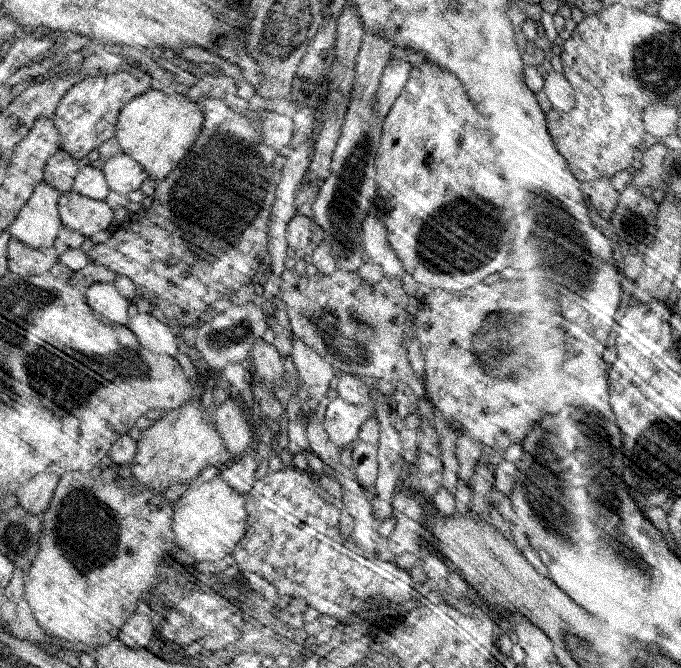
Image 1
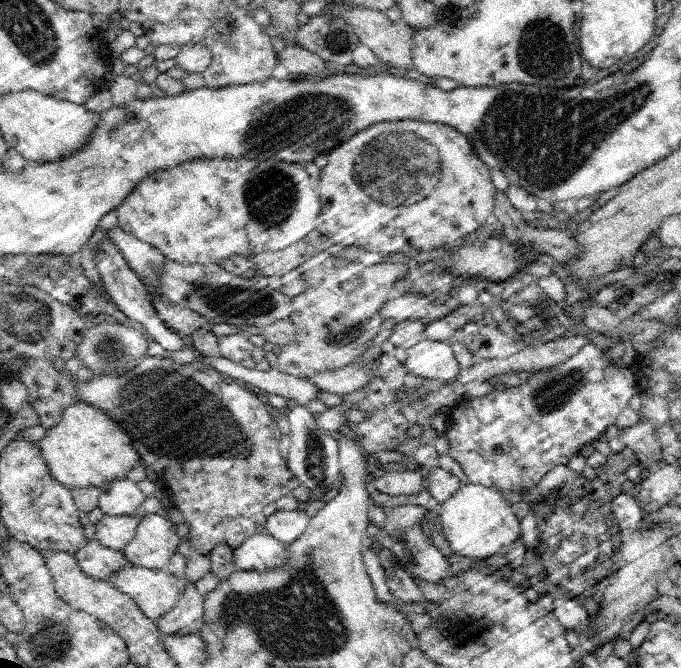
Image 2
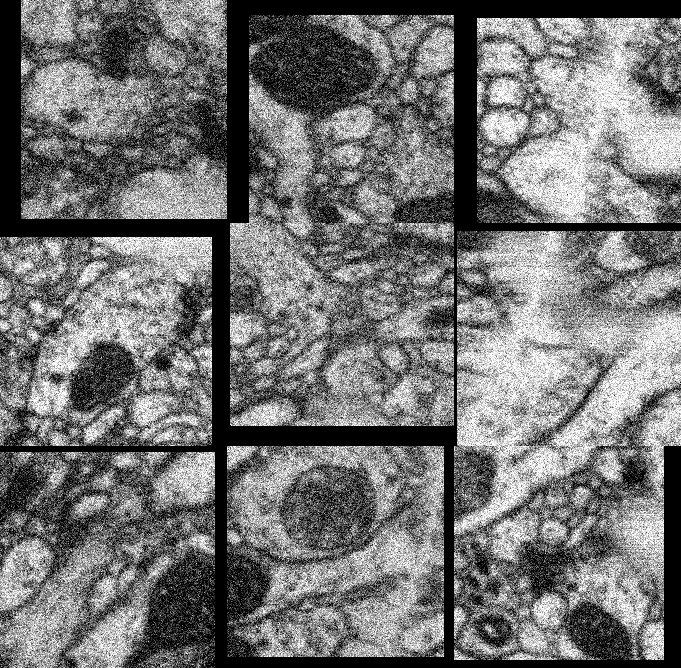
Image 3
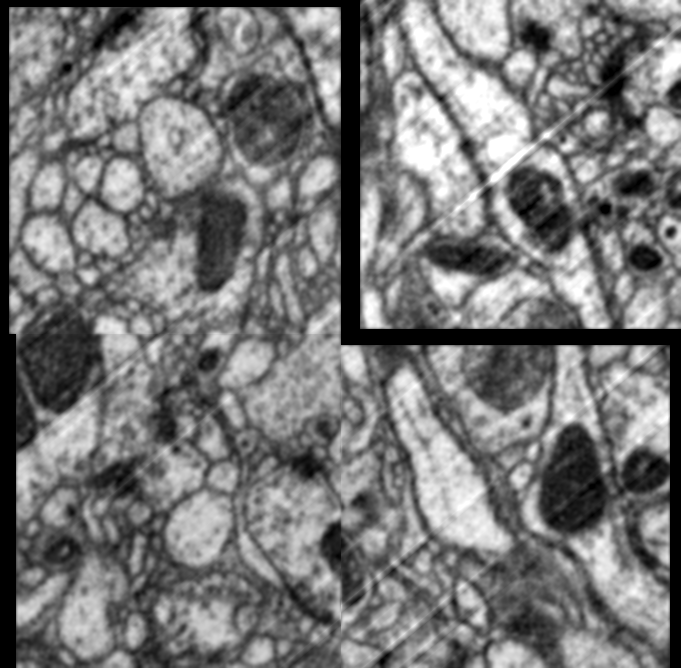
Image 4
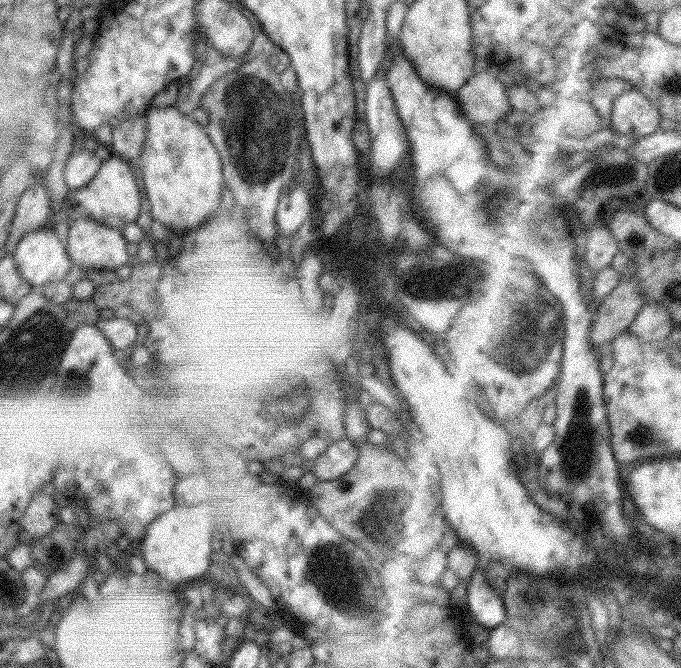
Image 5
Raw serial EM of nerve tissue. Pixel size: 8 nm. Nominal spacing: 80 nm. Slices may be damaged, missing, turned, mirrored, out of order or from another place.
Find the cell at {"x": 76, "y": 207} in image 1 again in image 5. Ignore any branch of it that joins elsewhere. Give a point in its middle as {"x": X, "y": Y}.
{"x": 93, "y": 247}

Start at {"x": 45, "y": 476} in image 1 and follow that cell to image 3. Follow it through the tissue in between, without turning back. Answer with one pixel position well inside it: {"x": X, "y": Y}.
{"x": 163, "y": 60}

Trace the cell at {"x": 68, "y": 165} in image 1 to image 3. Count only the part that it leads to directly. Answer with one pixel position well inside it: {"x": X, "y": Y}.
{"x": 493, "y": 59}

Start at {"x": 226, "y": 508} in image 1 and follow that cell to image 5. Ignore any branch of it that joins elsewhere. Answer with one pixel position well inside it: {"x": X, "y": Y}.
{"x": 178, "y": 548}

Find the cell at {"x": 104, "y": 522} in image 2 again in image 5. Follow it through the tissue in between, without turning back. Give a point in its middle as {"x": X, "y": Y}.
{"x": 83, "y": 167}

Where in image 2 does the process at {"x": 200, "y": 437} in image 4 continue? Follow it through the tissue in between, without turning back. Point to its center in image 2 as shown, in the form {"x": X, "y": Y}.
{"x": 409, "y": 482}

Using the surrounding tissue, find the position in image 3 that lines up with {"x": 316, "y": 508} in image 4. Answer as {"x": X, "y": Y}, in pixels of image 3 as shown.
{"x": 145, "y": 331}

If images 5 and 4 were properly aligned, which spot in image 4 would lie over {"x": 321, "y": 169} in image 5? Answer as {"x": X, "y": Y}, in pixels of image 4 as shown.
{"x": 336, "y": 152}

